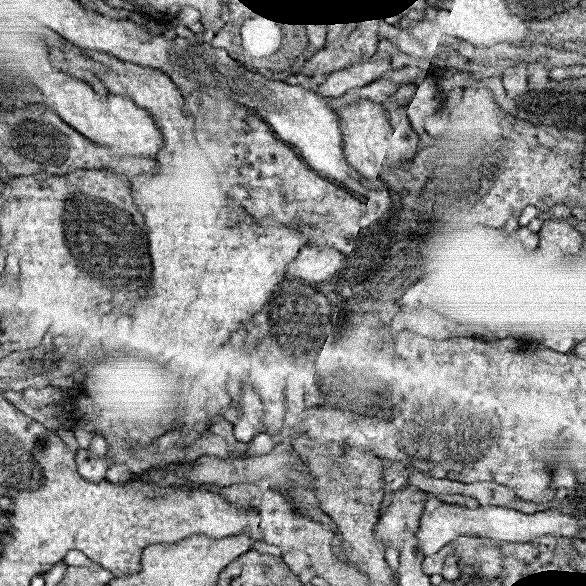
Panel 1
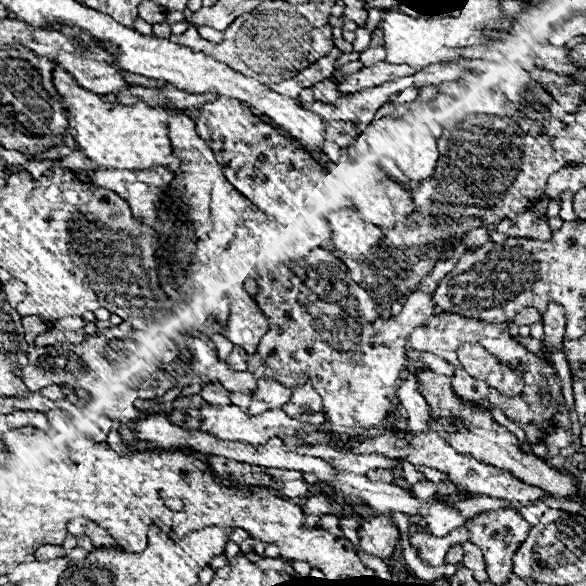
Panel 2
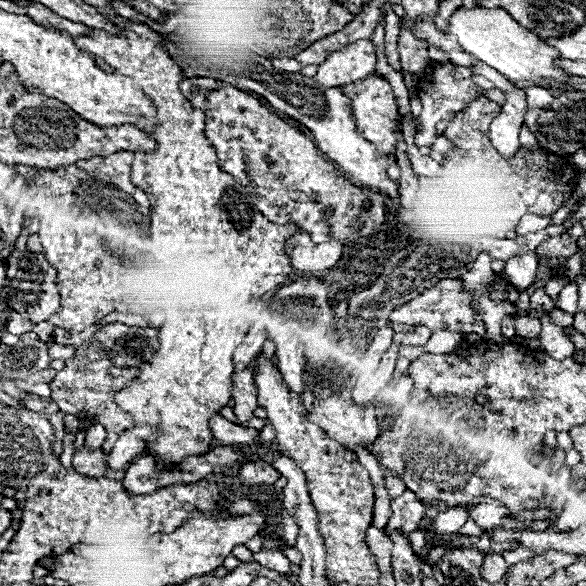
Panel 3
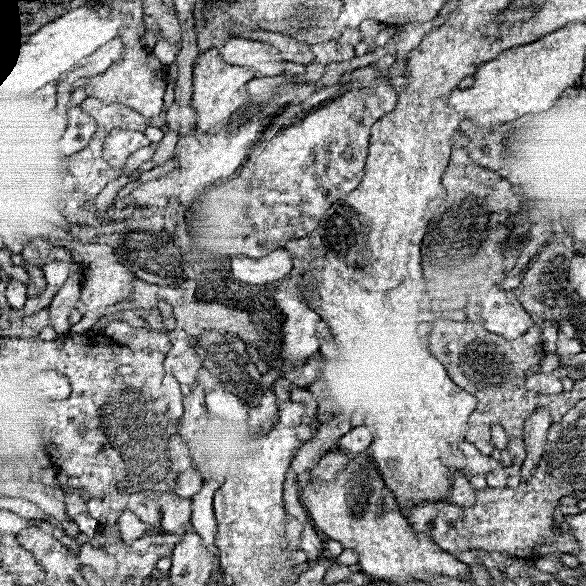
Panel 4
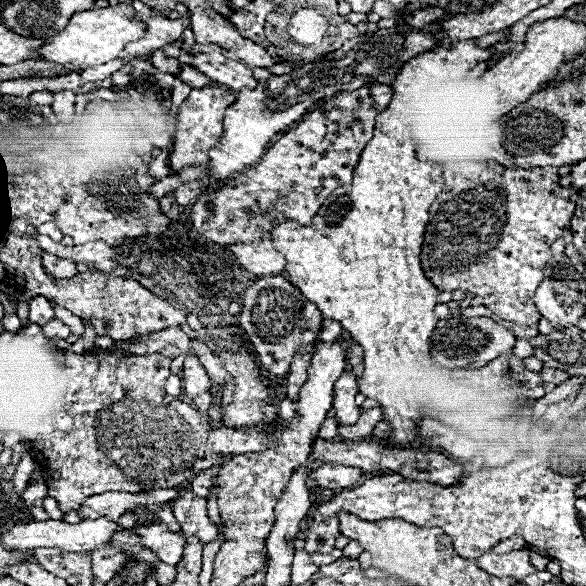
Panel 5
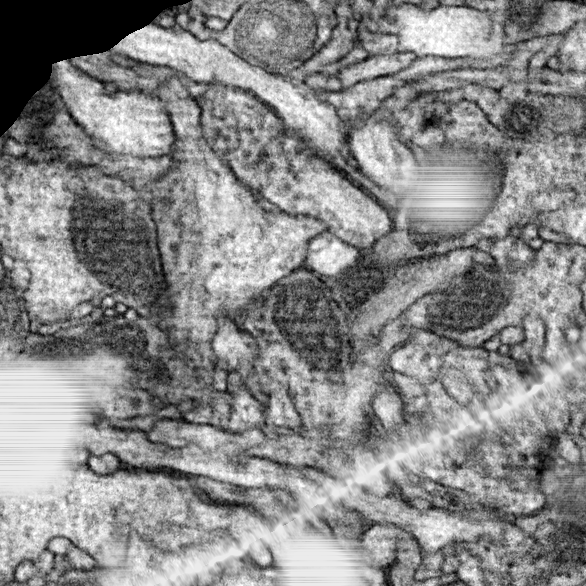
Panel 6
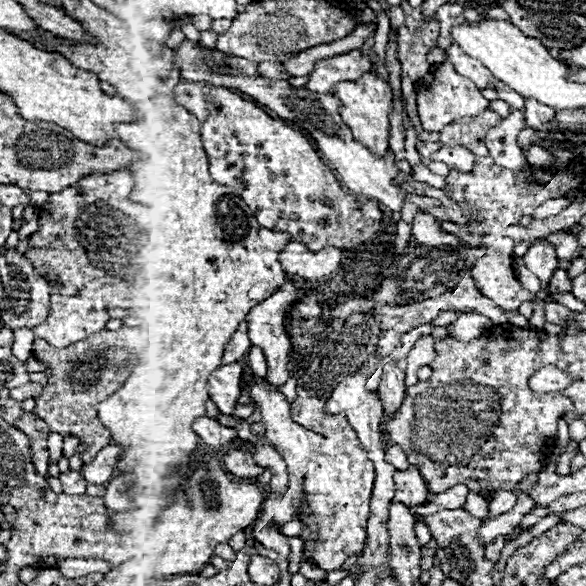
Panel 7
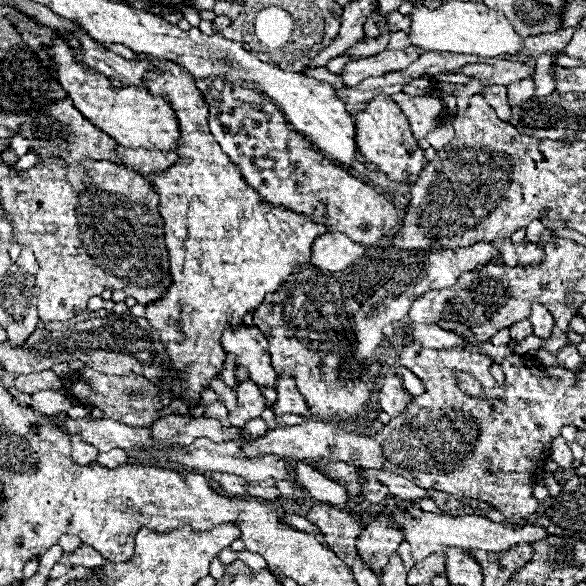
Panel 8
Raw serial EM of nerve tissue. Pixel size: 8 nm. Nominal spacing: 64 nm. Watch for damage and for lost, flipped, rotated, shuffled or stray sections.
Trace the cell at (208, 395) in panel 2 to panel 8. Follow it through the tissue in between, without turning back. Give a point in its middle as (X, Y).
(217, 411)

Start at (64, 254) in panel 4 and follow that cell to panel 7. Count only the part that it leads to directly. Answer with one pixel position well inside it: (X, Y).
(567, 247)

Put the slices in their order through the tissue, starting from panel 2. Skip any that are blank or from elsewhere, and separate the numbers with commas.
2, 6, 8, 1, 5, 3, 7, 4

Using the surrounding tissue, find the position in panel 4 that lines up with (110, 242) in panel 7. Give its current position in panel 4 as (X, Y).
(462, 234)

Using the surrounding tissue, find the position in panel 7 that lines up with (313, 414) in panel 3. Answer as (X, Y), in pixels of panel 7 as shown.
(296, 414)

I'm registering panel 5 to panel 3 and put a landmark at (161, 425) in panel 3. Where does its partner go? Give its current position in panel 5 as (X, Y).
(432, 421)

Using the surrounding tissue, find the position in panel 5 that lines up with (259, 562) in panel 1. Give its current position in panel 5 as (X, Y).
(341, 572)

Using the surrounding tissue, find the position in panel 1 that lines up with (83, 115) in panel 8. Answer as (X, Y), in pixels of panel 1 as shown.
(68, 125)

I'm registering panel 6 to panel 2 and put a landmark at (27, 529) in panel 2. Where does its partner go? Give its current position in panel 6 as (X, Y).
(22, 526)

